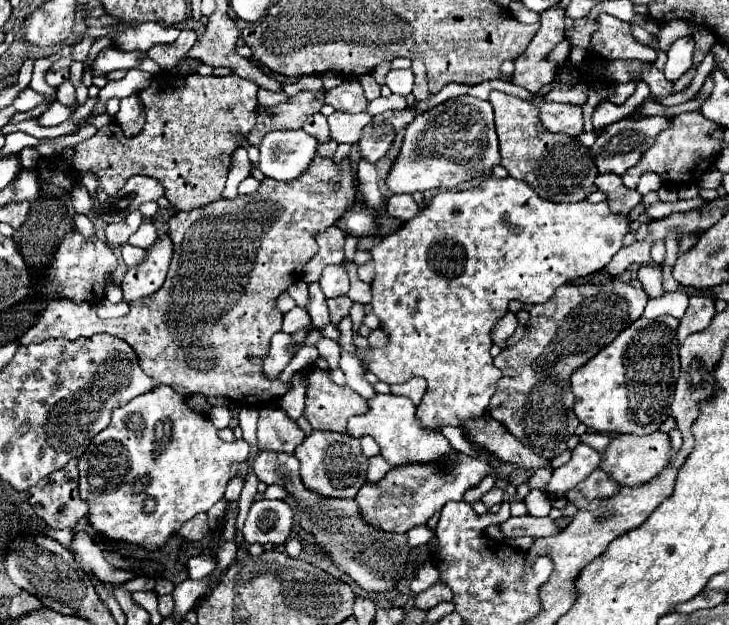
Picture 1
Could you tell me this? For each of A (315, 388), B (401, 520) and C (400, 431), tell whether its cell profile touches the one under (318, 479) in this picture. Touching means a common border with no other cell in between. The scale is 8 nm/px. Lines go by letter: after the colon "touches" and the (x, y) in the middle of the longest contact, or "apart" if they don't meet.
A: touches (330, 430)
B: touches (359, 489)
C: touches (352, 436)

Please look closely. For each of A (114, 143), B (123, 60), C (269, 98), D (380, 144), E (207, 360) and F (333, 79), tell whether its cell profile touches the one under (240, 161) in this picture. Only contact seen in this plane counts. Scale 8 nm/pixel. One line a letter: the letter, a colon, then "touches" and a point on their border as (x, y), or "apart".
A: touches (227, 171)
B: apart
C: apart
D: apart
E: touches (230, 199)
F: apart

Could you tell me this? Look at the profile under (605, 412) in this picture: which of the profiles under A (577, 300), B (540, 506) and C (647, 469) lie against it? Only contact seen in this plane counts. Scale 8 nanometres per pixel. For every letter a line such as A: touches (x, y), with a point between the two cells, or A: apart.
A: touches (588, 361)
B: apart
C: touches (637, 433)

